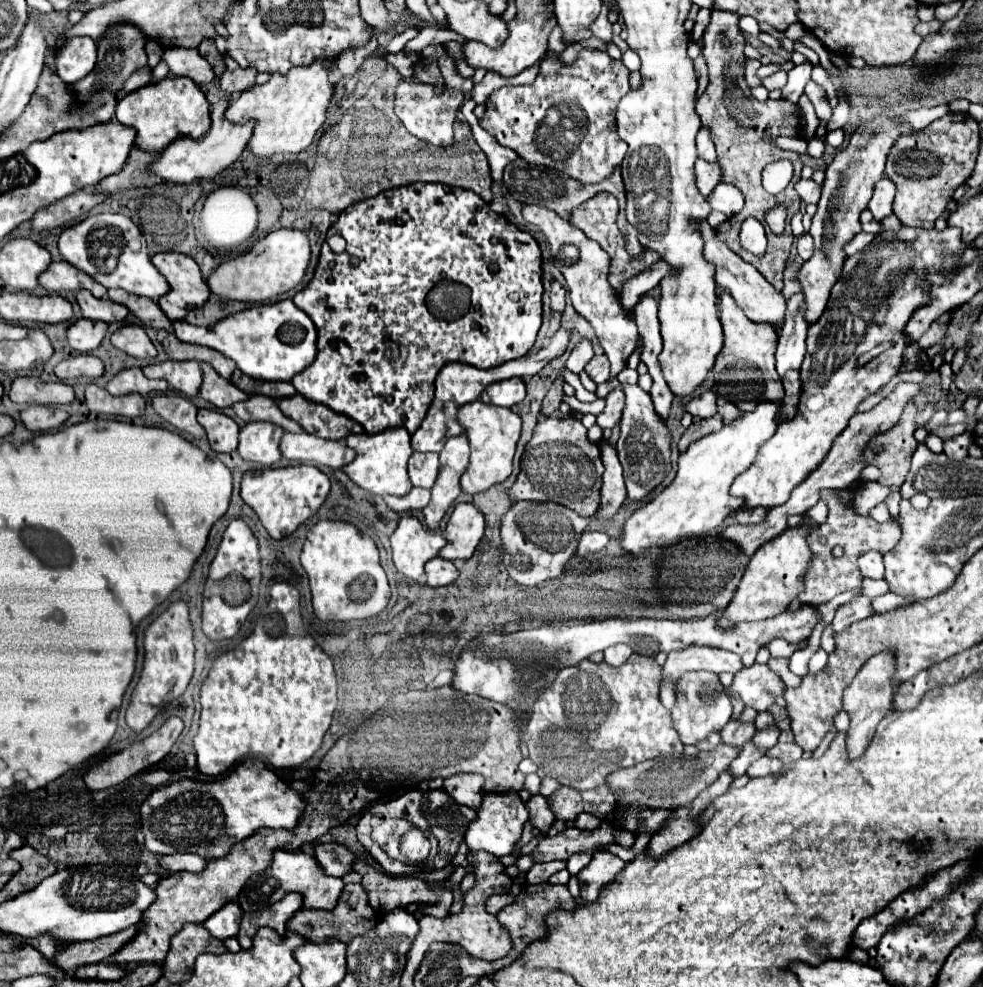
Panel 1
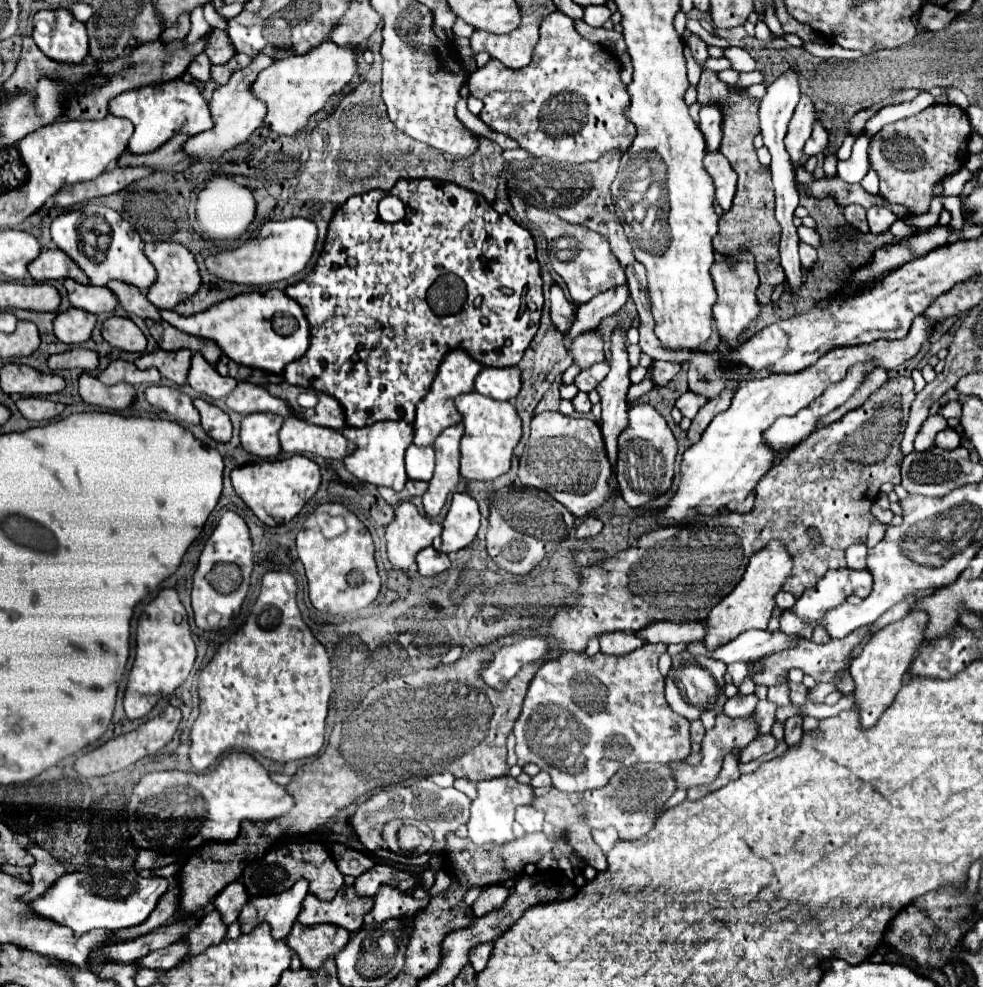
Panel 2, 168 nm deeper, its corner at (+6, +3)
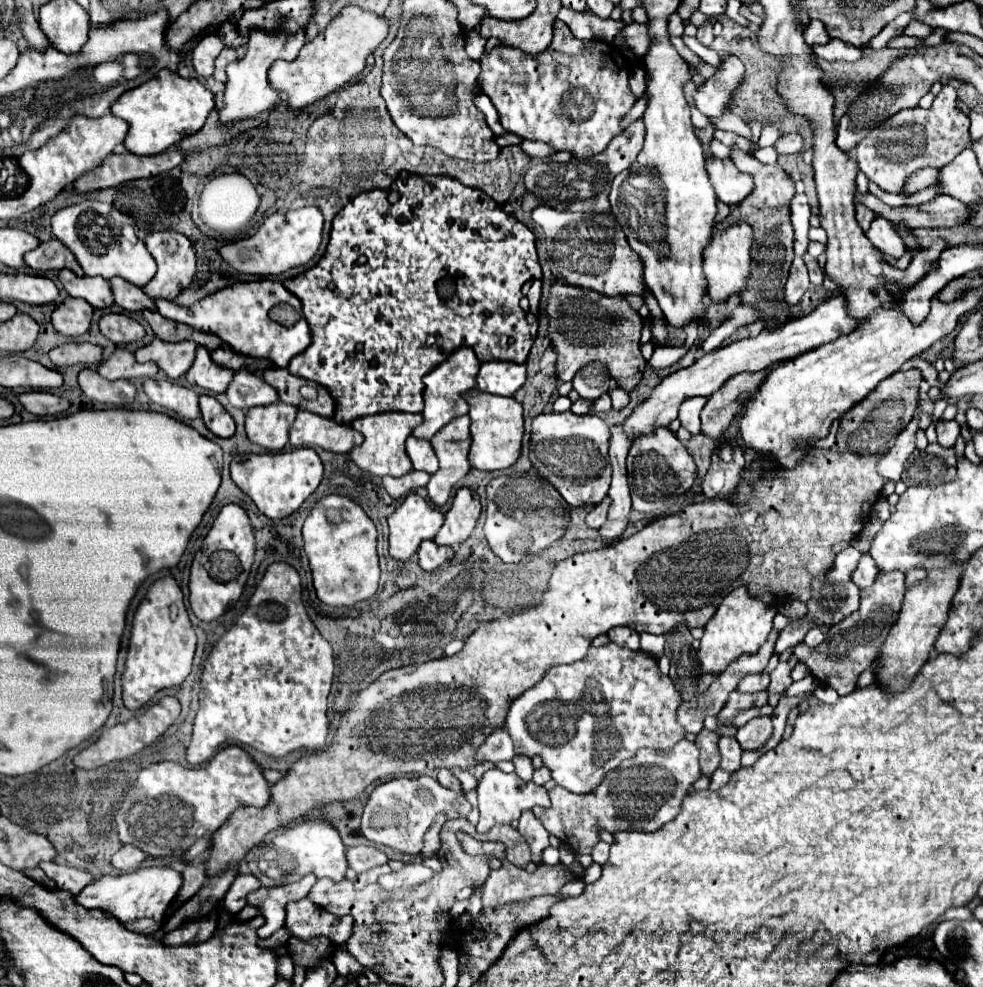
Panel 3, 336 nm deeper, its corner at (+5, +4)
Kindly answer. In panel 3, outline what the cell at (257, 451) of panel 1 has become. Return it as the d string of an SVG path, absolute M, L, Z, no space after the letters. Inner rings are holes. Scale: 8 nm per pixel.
M273 403L267 407L253 407L247 411L247 437L271 453L283 451L289 441L289 427L295 421L297 407L287 403Z

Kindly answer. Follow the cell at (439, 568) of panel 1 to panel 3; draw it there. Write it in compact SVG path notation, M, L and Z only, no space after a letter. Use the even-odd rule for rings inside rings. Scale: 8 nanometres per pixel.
M423 541L417 555L419 555L419 565L425 571L435 571L445 561L454 557L454 551L450 546L437 545L435 541Z

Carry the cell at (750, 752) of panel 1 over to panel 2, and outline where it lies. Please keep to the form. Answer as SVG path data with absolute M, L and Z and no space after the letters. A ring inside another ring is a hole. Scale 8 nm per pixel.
M768 698L758 702L756 714L758 714L758 724L760 724L760 734L766 734L766 732L772 730L772 724L774 724L774 718L776 718L776 708L778 708L778 704L770 702Z

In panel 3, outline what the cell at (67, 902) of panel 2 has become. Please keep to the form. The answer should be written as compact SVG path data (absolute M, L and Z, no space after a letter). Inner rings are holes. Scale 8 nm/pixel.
M143 867L127 875L101 877L93 881L87 887L83 887L79 895L75 895L75 901L85 909L99 909L115 917L117 921L121 921L121 925L125 925L131 931L149 935L153 931L159 931L159 927L163 925L165 913L173 903L173 897L179 893L181 883L181 873L177 873L171 867Z

